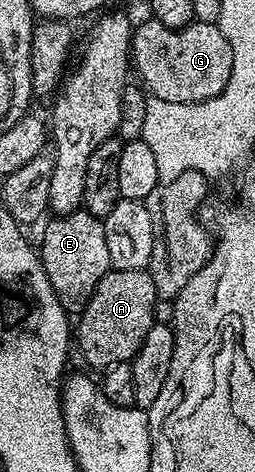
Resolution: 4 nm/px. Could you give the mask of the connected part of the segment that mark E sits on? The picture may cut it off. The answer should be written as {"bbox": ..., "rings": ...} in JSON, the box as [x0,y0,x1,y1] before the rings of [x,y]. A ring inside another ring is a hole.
{"bbox":[38,210,112,314],"rings":[[[85,210],[50,220],[43,225],[44,241],[38,244],[40,260],[44,264],[46,278],[50,278],[50,286],[54,286],[54,294],[64,311],[79,314],[87,306],[98,282],[102,282],[104,275],[112,268],[110,249],[106,247],[104,222]]]}

